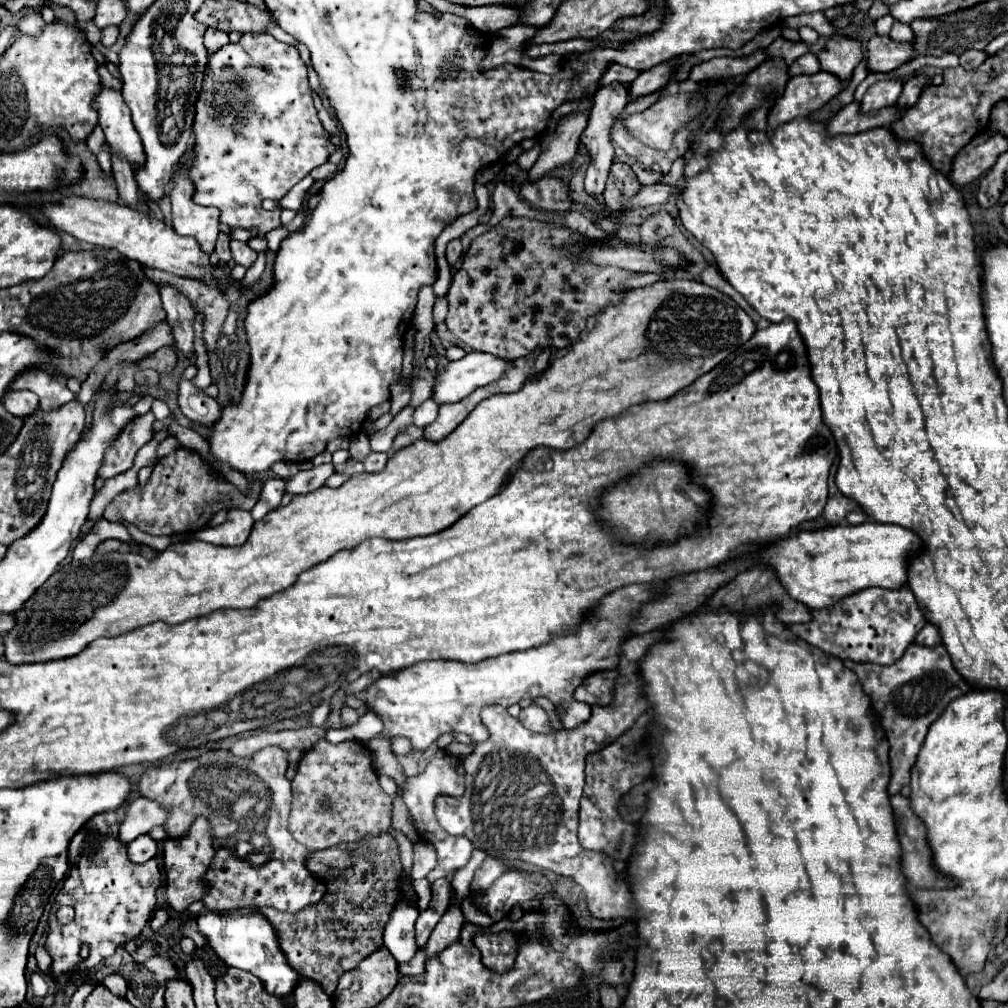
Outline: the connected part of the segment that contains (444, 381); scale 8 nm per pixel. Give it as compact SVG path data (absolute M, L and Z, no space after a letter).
M472 351L458 361L450 361L442 373L436 377L434 399L442 403L456 403L468 397L474 389L494 383L512 367L510 359L500 359L496 355L484 355Z

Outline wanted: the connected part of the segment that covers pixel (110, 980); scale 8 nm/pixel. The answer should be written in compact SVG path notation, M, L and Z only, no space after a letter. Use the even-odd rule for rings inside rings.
M120 973L106 975L102 983L104 983L104 985L106 985L114 995L120 995L120 997L126 995L126 979L124 979Z

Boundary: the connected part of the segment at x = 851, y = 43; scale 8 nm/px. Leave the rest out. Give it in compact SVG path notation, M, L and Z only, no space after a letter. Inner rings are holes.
M830 37L826 47L818 53L820 69L836 75L840 81L848 81L856 65L862 61L864 53L858 41L846 37Z

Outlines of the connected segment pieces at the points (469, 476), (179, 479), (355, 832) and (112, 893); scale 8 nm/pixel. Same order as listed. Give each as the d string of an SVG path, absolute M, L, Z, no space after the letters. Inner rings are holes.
M660 281L660 283L648 285L648 287L630 289L626 293L626 297L624 297L622 303L610 305L602 313L598 313L592 319L588 319L588 325L580 333L580 337L570 347L564 347L564 349L552 353L550 367L546 371L542 371L540 375L534 375L530 381L526 381L520 391L508 393L508 395L492 395L492 397L484 399L446 439L442 439L440 443L432 443L432 441L420 439L420 441L404 447L402 451L394 453L388 459L384 471L380 471L380 473L362 473L362 475L358 475L354 479L348 479L338 489L332 489L332 487L324 485L324 487L320 487L320 489L316 489L312 493L294 495L294 499L288 505L270 511L264 519L260 519L258 523L254 523L252 533L250 533L250 537L248 537L248 541L244 545L238 545L238 547L220 547L220 545L188 539L188 541L172 543L168 549L164 549L162 553L158 553L152 559L146 559L140 553L116 553L116 551L112 551L112 553L106 553L106 561L96 561L96 563L90 563L90 565L82 565L82 563L72 561L72 563L60 567L36 591L36 595L32 595L32 599L28 599L28 603L24 603L24 607L20 607L20 611L14 613L16 627L10 633L6 633L6 637L4 637L4 647L6 647L4 659L10 661L10 663L42 663L42 661L52 661L52 659L64 659L64 657L72 657L72 655L80 653L88 643L92 643L98 637L116 637L116 635L128 633L128 631L132 631L136 627L142 627L142 625L148 625L148 623L154 623L154 621L164 621L168 625L176 625L176 623L184 623L188 619L210 615L210 613L220 611L220 609L250 609L260 599L266 599L268 595L290 587L302 571L306 571L306 569L310 569L310 567L314 567L314 565L318 565L322 561L328 561L332 555L336 555L342 549L354 549L360 541L366 541L366 539L372 539L372 537L380 537L380 539L388 539L388 541L402 541L402 539L412 539L412 537L420 537L420 535L440 533L440 531L448 529L452 523L456 523L474 505L480 505L486 499L494 497L498 493L498 489L502 487L508 471L514 465L518 465L530 449L534 449L538 445L546 445L550 449L570 449L574 445L584 443L586 437L592 433L592 429L594 429L594 425L598 421L608 419L608 417L616 417L622 411L626 411L628 407L644 403L644 401L662 401L662 399L672 397L674 393L686 389L696 377L700 377L700 375L708 373L710 369L714 369L734 349L738 349L742 343L746 343L752 337L754 331L756 331L756 327L754 327L752 319L728 295L724 295L724 293L720 293L720 291L716 291L716 289L708 287L708 285L702 285L698 281L678 281L678 285L670 283L670 281Z
M178 449L162 459L158 459L158 463L154 465L154 471L152 471L152 477L146 485L138 485L138 487L132 487L132 489L126 489L124 493L120 493L104 511L104 517L112 523L122 523L122 525L134 525L138 527L140 531L148 533L148 535L182 535L184 531L188 533L194 533L202 527L208 525L208 521L212 519L214 513L218 513L220 509L234 509L234 507L240 507L240 509L252 509L254 503L258 501L258 495L260 495L260 483L252 483L250 485L250 491L246 493L240 493L238 489L234 489L230 483L222 483L224 477L216 475L206 463L204 459L196 453L196 451L190 451L190 449Z
M320 739L318 743L314 743L314 747L306 751L298 763L296 777L292 779L292 795L294 799L290 811L290 833L310 851L328 849L344 841L356 841L364 835L380 835L382 831L390 829L392 797L380 789L378 777L372 769L372 757L370 753L366 755L366 749L358 741L342 741L338 745L332 745Z
M126 801L118 809L92 817L70 843L68 861L72 867L60 893L56 895L54 909L60 905L72 905L76 909L76 917L68 925L58 925L54 911L50 915L46 951L52 957L50 977L54 981L58 981L62 975L74 977L78 971L92 969L102 959L110 957L118 945L138 939L156 909L156 889L162 885L156 859L150 859L142 865L132 863L126 857L126 845L118 839L118 829L124 821L128 805L130 803ZM82 943L90 945L88 959L78 955Z

